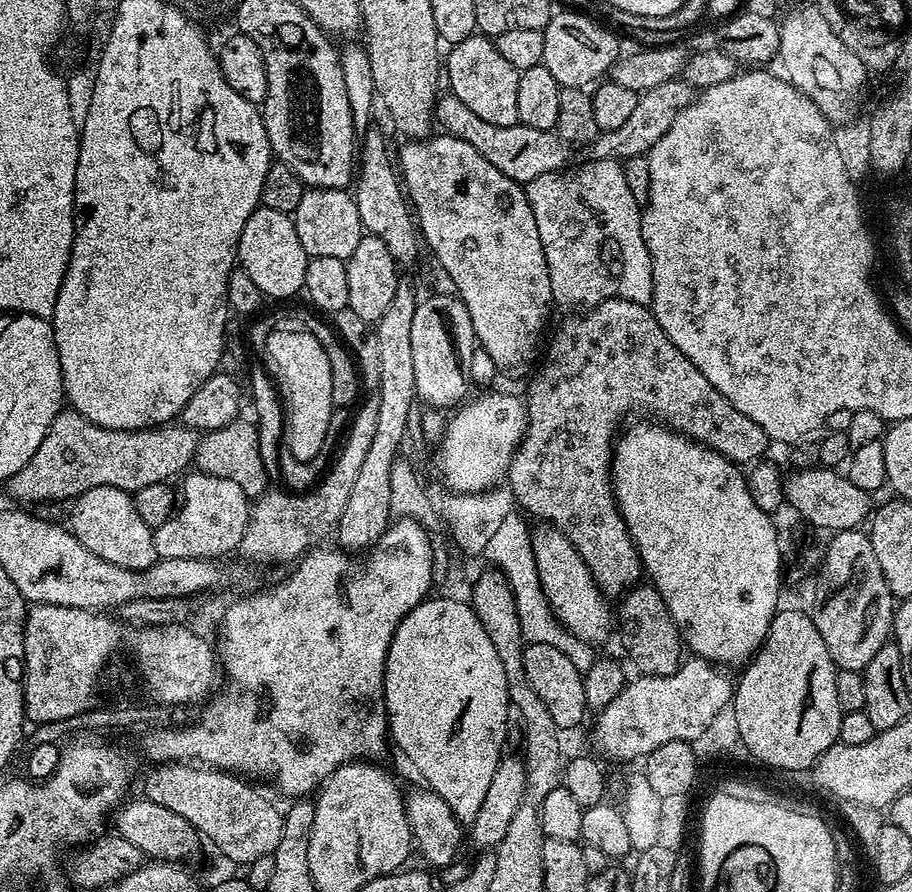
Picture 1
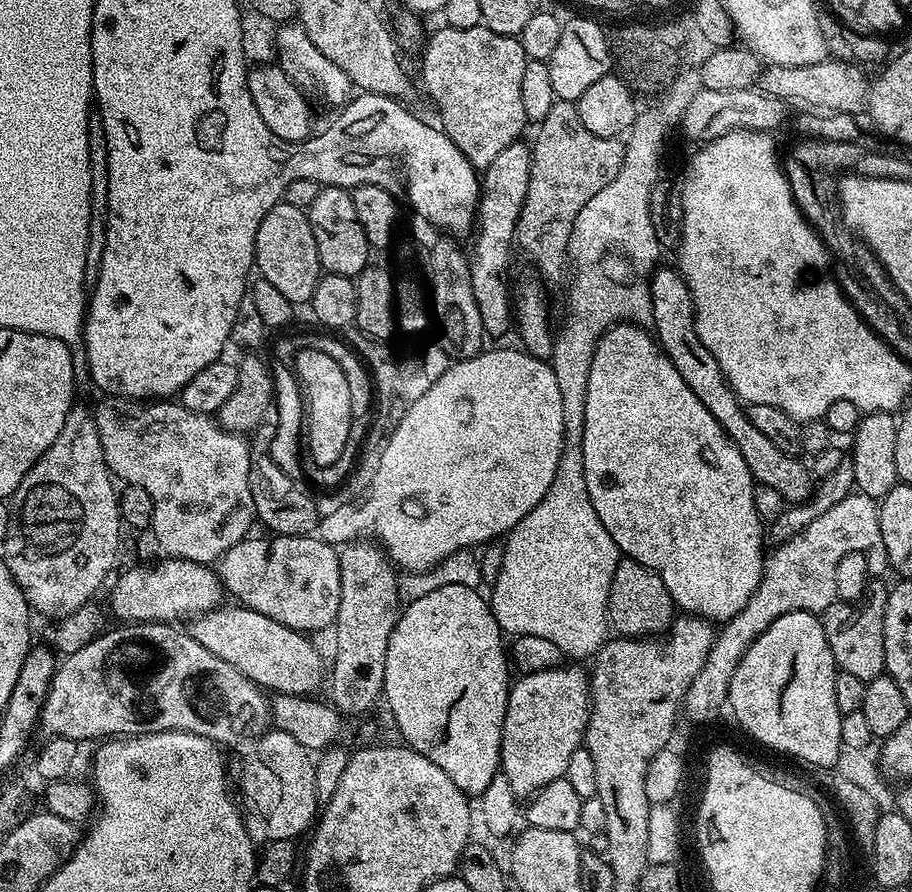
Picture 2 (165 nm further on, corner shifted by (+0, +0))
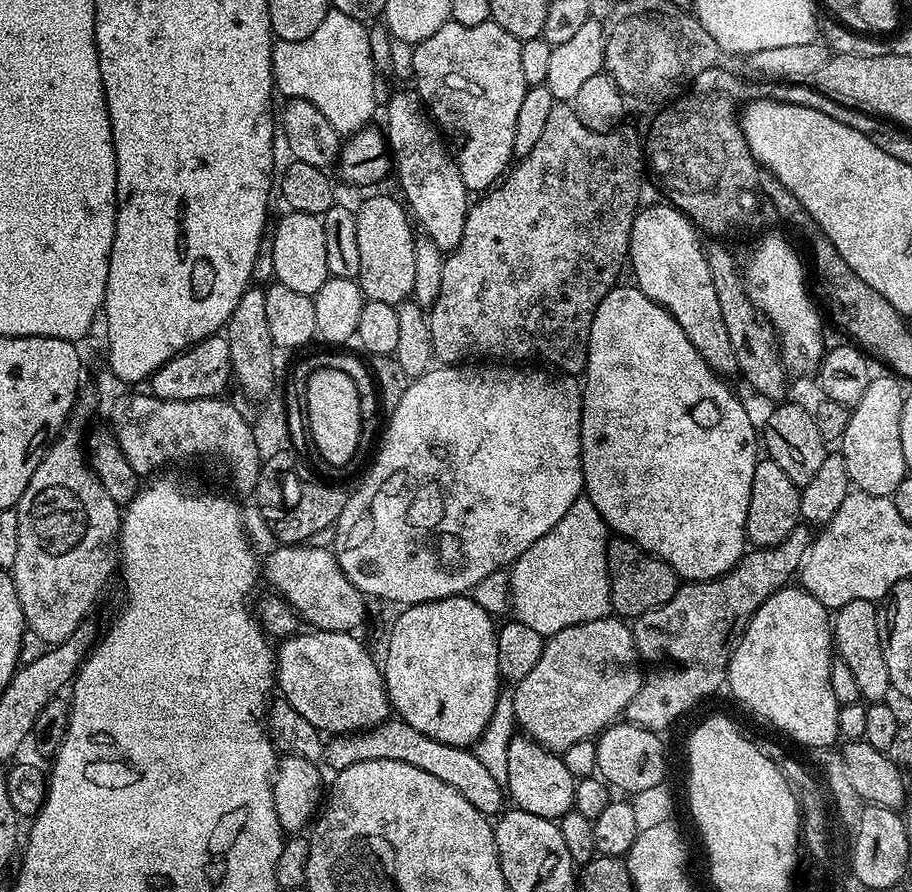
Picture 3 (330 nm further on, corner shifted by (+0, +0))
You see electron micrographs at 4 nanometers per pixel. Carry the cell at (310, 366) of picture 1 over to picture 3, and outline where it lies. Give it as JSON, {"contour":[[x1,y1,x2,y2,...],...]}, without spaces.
{"contour":[[315,368,305,382,305,410,307,412,307,433,311,447,328,464,340,468,356,460,360,441,360,407,358,386,342,370]]}

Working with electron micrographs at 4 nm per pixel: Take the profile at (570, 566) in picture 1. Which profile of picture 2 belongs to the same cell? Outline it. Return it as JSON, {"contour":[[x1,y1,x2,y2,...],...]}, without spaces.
{"contour":[[699,75,683,76,659,93,645,112,644,109,637,111,636,120,626,136,624,161,622,170,618,170,618,178,614,178,610,186,602,186,602,190,598,190,598,194,594,194,594,198,582,206,570,230,567,263,570,272,572,268,572,281,568,284,568,317,555,333,550,357,554,378,558,378,558,391,562,393,562,458,558,460,558,474,554,474,554,482,550,482,545,498,505,535,500,568,492,581,492,596,488,601,503,633,515,637,533,634,538,638,549,639,565,657,570,656,568,658,572,660,589,659,607,643,610,634,610,583,622,559,620,549,595,513,586,487,582,438,586,426,586,386,590,382,590,362,594,358,596,343,612,325,627,322,648,326,652,323,650,282,652,273,658,267,656,259,660,256,662,242,654,234,654,222,650,222,650,190,662,176,660,159,664,156,664,135,671,124,672,127,679,125,684,107,700,89]]}

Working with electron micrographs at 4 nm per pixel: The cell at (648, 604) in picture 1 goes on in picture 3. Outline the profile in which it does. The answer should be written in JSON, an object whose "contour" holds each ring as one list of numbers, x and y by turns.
{"contour":[[616,536,608,541,608,566,611,569,612,612,620,618,644,616,650,610,670,602,678,587,676,571,657,556,651,556,632,540]]}

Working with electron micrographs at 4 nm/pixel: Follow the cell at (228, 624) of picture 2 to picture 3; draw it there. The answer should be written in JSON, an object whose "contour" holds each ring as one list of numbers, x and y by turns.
{"contour":[[301,630,287,640,279,641,276,654,276,682,279,695,306,722,313,724,324,734,343,734,362,732,383,724,390,716,388,691,384,689,384,674,381,665,364,649,359,635,350,632,321,632,319,630]]}

